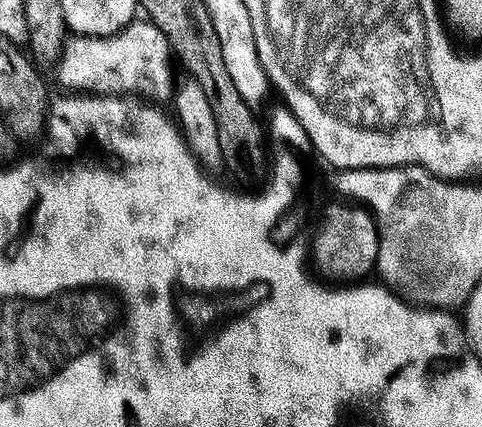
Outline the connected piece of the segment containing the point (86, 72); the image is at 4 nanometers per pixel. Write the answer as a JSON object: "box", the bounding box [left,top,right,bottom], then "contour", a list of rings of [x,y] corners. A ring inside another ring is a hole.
{"box":[54,18,174,102],"contour":[[[137,18],[128,24],[120,32],[116,32],[113,36],[78,36],[73,35],[71,39],[65,43],[64,47],[60,50],[60,55],[55,61],[54,67],[56,67],[56,80],[61,84],[61,89],[75,90],[80,94],[136,94],[139,93],[141,97],[147,98],[152,102],[164,102],[164,100],[173,95],[174,92],[174,79],[172,80],[172,68],[168,65],[170,61],[170,49],[168,46],[168,39],[162,34],[162,30],[158,30],[158,26],[154,26],[147,19]]]}

